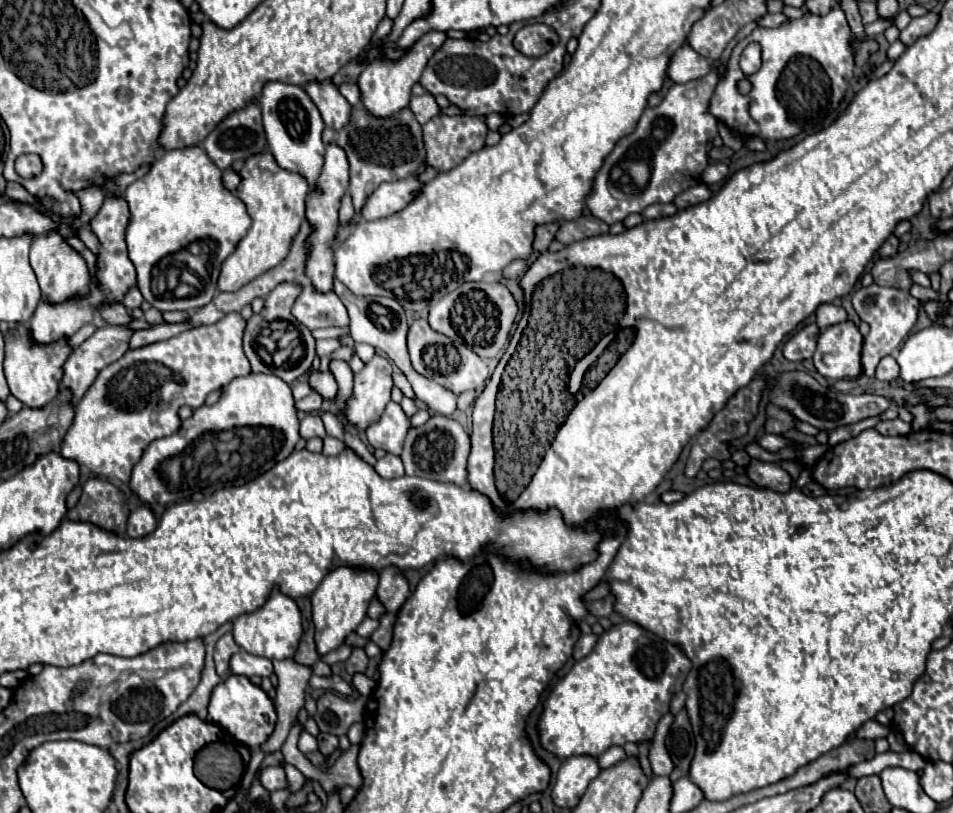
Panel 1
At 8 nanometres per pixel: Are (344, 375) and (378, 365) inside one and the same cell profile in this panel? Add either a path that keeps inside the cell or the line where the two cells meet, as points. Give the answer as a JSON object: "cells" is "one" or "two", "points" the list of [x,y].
{"cells":"two","points":[[355,373],[353,397],[347,402],[345,414],[347,420],[355,426],[356,432]]}

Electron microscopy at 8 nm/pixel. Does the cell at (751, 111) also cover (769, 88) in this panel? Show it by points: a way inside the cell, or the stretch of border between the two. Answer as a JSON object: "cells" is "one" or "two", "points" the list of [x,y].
{"cells":"one","points":[[759,111],[762,102]]}

